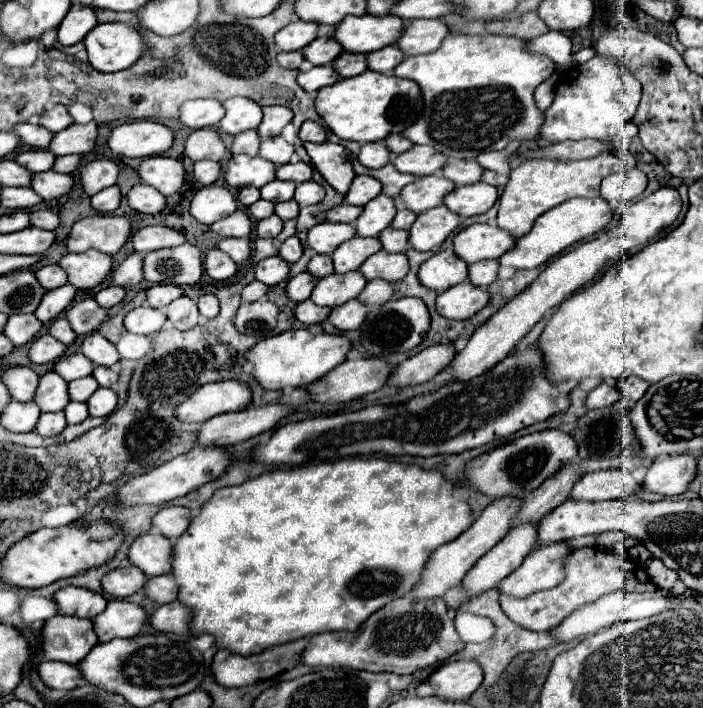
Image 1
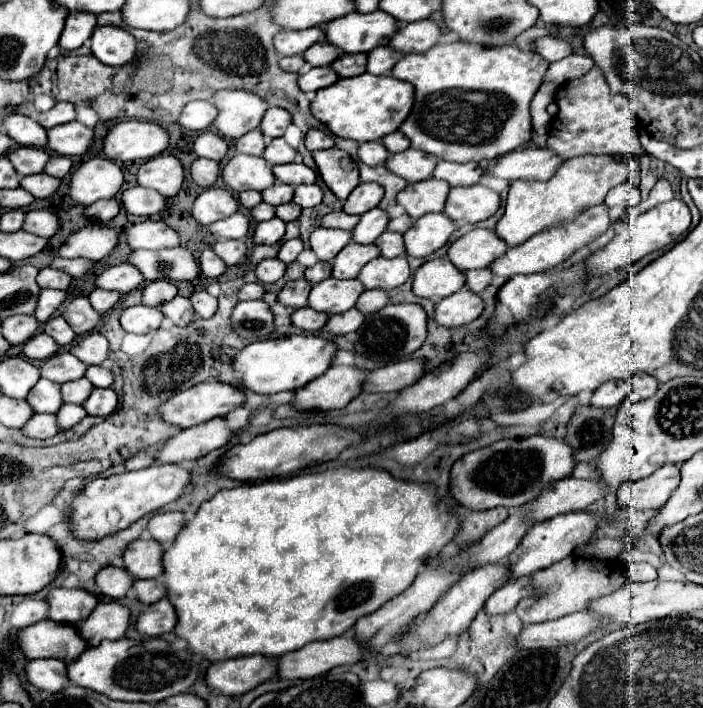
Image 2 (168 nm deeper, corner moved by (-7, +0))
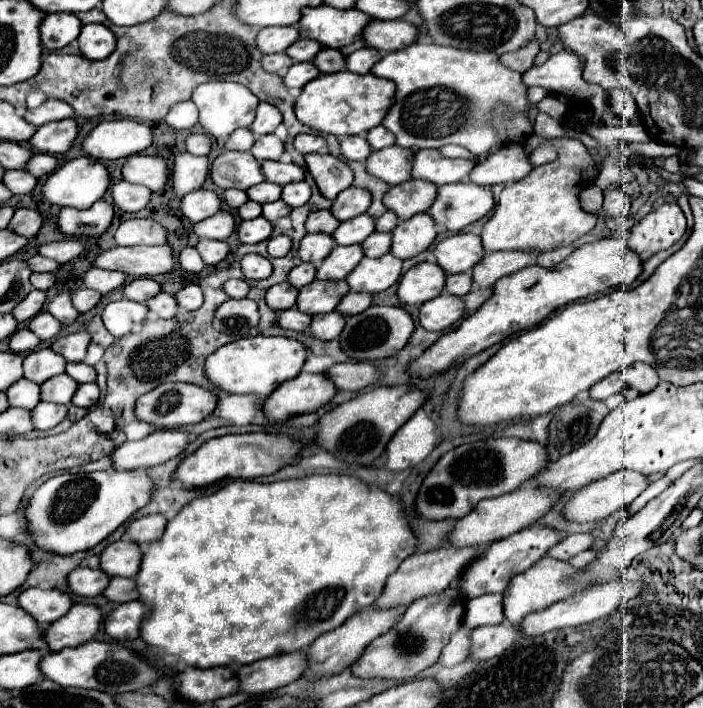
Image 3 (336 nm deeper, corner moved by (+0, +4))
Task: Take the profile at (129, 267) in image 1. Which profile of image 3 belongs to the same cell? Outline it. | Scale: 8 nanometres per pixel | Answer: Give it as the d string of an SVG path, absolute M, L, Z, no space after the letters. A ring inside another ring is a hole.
M91 268L85 276L83 276L83 284L91 290L97 290L99 294L109 294L111 290L123 286L127 280L127 276L123 272L115 272L115 270L101 270L101 268Z

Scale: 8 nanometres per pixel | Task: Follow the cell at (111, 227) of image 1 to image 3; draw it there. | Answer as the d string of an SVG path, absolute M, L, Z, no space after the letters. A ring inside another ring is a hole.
M65 238L65 240L59 240L59 242L43 244L43 246L39 248L39 254L41 254L41 256L53 258L53 260L57 260L59 264L65 264L65 262L77 258L81 252L83 252L83 244L81 244L79 238Z

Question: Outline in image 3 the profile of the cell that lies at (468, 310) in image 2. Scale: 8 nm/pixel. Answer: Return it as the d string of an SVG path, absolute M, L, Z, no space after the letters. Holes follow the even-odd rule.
M445 292L421 304L419 308L419 324L431 332L449 328L461 316L463 316L463 300L457 296L449 296Z

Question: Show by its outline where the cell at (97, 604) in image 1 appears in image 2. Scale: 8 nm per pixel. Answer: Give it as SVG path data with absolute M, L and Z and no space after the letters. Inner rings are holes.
M52 588L46 600L50 604L50 620L74 626L82 624L98 604L98 598L94 594L68 588Z

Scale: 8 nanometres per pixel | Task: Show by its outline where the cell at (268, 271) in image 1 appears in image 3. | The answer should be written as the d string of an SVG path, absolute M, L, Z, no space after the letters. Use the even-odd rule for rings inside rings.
M245 254L241 258L241 270L247 280L263 280L269 278L273 272L271 262L259 254Z

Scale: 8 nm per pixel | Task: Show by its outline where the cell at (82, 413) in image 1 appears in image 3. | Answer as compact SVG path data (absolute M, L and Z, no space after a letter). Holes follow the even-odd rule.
M39 402L31 410L31 420L35 430L51 430L57 426L63 418L67 416L67 406L61 404L49 404L49 402Z

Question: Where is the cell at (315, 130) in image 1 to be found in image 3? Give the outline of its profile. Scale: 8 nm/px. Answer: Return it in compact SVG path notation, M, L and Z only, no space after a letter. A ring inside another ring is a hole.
M299 134L293 142L295 150L301 154L313 154L313 152L321 152L325 148L325 140L319 134Z

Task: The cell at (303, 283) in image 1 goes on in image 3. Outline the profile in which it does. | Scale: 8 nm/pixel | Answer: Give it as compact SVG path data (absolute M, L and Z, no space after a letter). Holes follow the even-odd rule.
M289 282L275 284L275 286L271 286L271 288L267 290L267 306L273 308L275 312L287 310L287 308L295 306L297 294L299 294L299 290L293 288Z

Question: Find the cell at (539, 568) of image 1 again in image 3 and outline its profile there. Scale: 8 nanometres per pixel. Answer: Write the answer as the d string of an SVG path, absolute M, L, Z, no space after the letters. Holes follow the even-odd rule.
M485 594L485 596L467 600L463 626L473 630L485 624L501 624L505 620L501 602L503 602L501 594Z

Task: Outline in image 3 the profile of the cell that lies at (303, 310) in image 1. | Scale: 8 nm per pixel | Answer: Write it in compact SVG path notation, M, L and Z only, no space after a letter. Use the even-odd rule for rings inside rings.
M289 308L289 310L279 312L277 324L279 324L281 328L285 328L285 330L303 332L303 330L311 324L311 316L303 314L303 312L297 312L297 308Z

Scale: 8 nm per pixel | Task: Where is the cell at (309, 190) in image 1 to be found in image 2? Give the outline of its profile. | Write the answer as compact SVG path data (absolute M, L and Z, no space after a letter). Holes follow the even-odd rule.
M310 184L310 186L298 186L292 198L296 204L300 204L302 208L314 208L322 202L322 190L318 184Z

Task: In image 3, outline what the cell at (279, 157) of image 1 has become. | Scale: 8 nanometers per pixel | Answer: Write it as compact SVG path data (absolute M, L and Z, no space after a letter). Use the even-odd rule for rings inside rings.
M265 134L259 136L251 148L251 154L263 162L263 160L279 160L279 156L283 154L283 142L275 136L275 134Z

